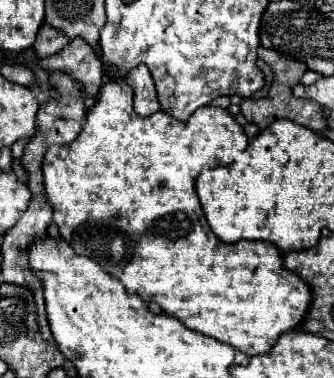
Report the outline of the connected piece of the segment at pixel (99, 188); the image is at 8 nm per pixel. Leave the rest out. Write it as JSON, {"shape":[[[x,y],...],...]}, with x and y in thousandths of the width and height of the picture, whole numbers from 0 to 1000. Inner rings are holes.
{"shape":[[[332,212],[314,217],[296,233],[290,265],[284,275],[260,291],[260,312],[249,328],[243,354],[231,360],[231,370],[207,386],[153,386],[135,402],[129,418],[129,487],[135,487],[135,524],[159,550],[159,587],[177,598],[177,619],[195,624],[195,635],[225,656],[225,667],[249,672],[249,677],[272,677],[278,688],[290,688],[326,725],[350,730],[374,767],[386,778],[416,778],[440,804],[464,799],[482,810],[482,820],[506,836],[524,836],[530,847],[542,847],[542,857],[554,857],[566,873],[584,873],[596,884],[650,894],[686,915],[698,915],[704,926],[740,937],[740,942],[769,942],[769,937],[793,937],[793,926],[805,926],[829,889],[847,878],[865,878],[877,868],[895,862],[895,852],[907,847],[925,804],[931,804],[931,767],[919,751],[907,751],[907,741],[895,730],[877,730],[865,714],[847,709],[847,688],[841,688],[841,661],[823,646],[805,640],[781,640],[781,635],[716,635],[704,646],[668,646],[656,630],[644,630],[644,619],[632,614],[608,550],[596,540],[596,524],[584,513],[584,471],[596,466],[596,455],[614,439],[632,439],[644,429],[698,429],[698,413],[710,402],[728,402],[740,392],[740,360],[728,349],[728,339],[704,323],[704,312],[674,291],[674,286],[650,286],[650,280],[608,280],[590,286],[572,312],[560,323],[542,323],[506,302],[494,302],[488,291],[422,312],[398,296],[398,238],[386,233],[386,222],[374,222],[374,212]],[[332,571],[350,571],[350,587],[332,587],[320,598],[320,582]],[[368,624],[380,630],[380,640],[392,646],[392,677],[380,688],[368,688]]]}

